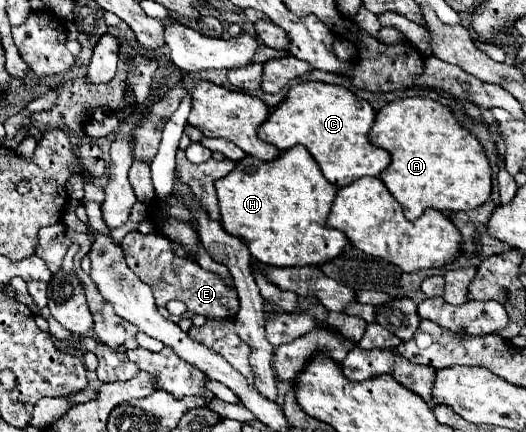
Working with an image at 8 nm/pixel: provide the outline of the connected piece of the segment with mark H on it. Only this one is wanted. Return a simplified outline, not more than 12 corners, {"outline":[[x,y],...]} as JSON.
{"outline":[[303,145],[215,181],[223,229],[255,261],[323,265],[337,187]]}

